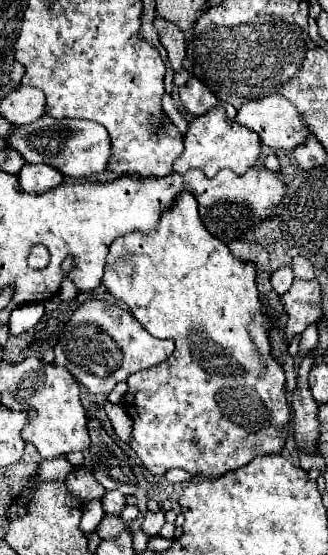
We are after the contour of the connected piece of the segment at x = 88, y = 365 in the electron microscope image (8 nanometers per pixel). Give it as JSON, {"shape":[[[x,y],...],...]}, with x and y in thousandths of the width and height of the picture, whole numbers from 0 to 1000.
{"shape":[[[262,542],[250,546],[226,568],[213,571],[213,578],[201,582],[201,589],[183,596],[177,604],[177,618],[165,625],[165,636],[171,636],[171,658],[183,661],[201,661],[226,683],[238,690],[250,690],[262,701],[268,701],[268,690],[329,690],[329,705],[335,705],[335,694],[348,690],[366,690],[366,686],[384,686],[409,668],[433,668],[433,665],[451,665],[457,658],[482,658],[494,650],[506,650],[530,632],[530,614],[524,611],[476,611],[463,607],[457,600],[445,600],[445,593],[402,571],[396,560],[360,553],[360,550],[341,550],[341,546],[323,546],[323,542]]]}

